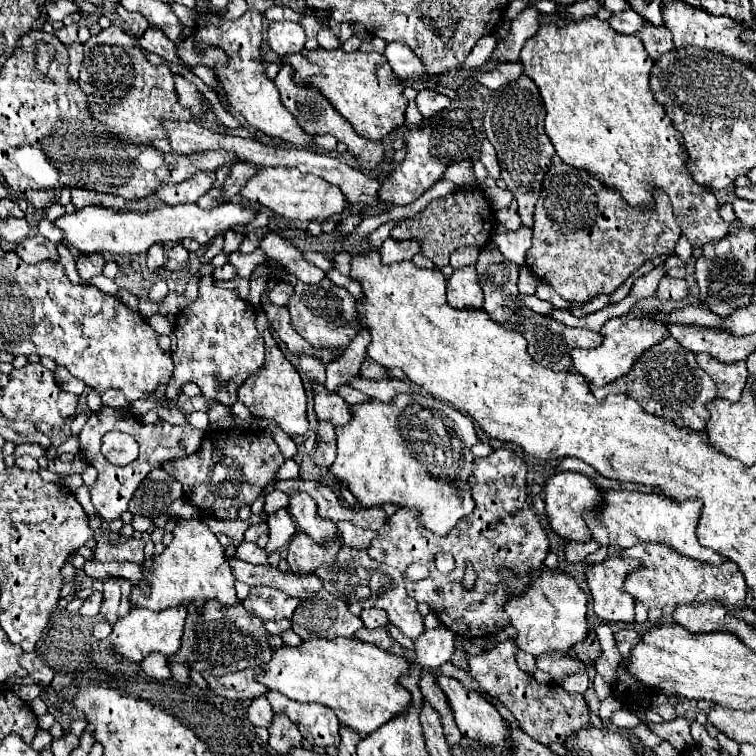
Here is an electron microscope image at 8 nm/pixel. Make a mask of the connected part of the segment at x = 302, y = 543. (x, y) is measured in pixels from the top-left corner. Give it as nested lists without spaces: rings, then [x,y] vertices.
[[[301,531],[293,535],[293,541],[287,551],[287,563],[293,573],[309,575],[315,573],[321,565],[333,563],[337,559],[337,553],[341,549],[341,543],[329,543],[319,547],[309,535],[303,535]]]

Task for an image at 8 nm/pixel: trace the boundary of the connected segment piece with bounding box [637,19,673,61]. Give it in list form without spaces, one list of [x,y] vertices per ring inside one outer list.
[[[643,19],[643,27],[641,27],[641,31],[637,31],[637,37],[643,41],[643,45],[653,61],[657,61],[663,53],[669,53],[673,49],[671,31],[665,25],[655,27],[653,23]]]

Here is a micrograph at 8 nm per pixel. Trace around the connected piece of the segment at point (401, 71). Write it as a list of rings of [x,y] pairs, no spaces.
[[[389,41],[385,45],[385,57],[399,79],[423,79],[425,67],[405,43]]]

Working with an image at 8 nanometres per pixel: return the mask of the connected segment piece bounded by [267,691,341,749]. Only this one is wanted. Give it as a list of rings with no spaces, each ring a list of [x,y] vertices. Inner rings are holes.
[[[269,691],[267,699],[271,703],[271,709],[275,713],[283,713],[289,717],[301,731],[301,735],[315,747],[315,749],[329,749],[329,747],[339,747],[341,743],[341,723],[335,717],[335,713],[321,705],[321,703],[295,703],[283,697],[277,691]]]

